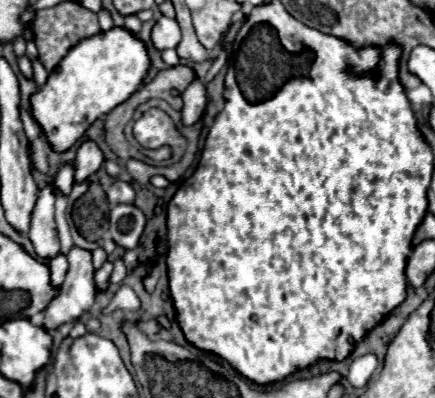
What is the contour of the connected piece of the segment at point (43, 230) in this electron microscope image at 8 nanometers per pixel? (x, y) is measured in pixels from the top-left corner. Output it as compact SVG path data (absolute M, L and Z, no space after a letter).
M46 186L38 192L38 200L32 214L28 238L34 244L38 258L52 260L60 254L58 230L54 224L54 186Z

